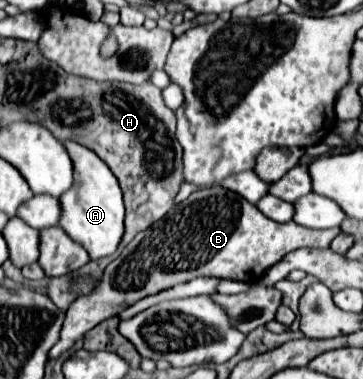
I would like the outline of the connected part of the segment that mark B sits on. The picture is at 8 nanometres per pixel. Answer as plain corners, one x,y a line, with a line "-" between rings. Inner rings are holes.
223,186
203,188
193,192
185,202
173,206
165,218
139,232
123,252
107,266
103,278
91,294
79,296
67,310
59,342
51,348
49,358
59,358
63,352
83,338
91,328
109,316
117,316
131,304
149,294
189,282
197,276
213,276
255,284
267,268
277,264
285,254
297,248
329,248
341,228
309,230
295,222
273,222
263,212

